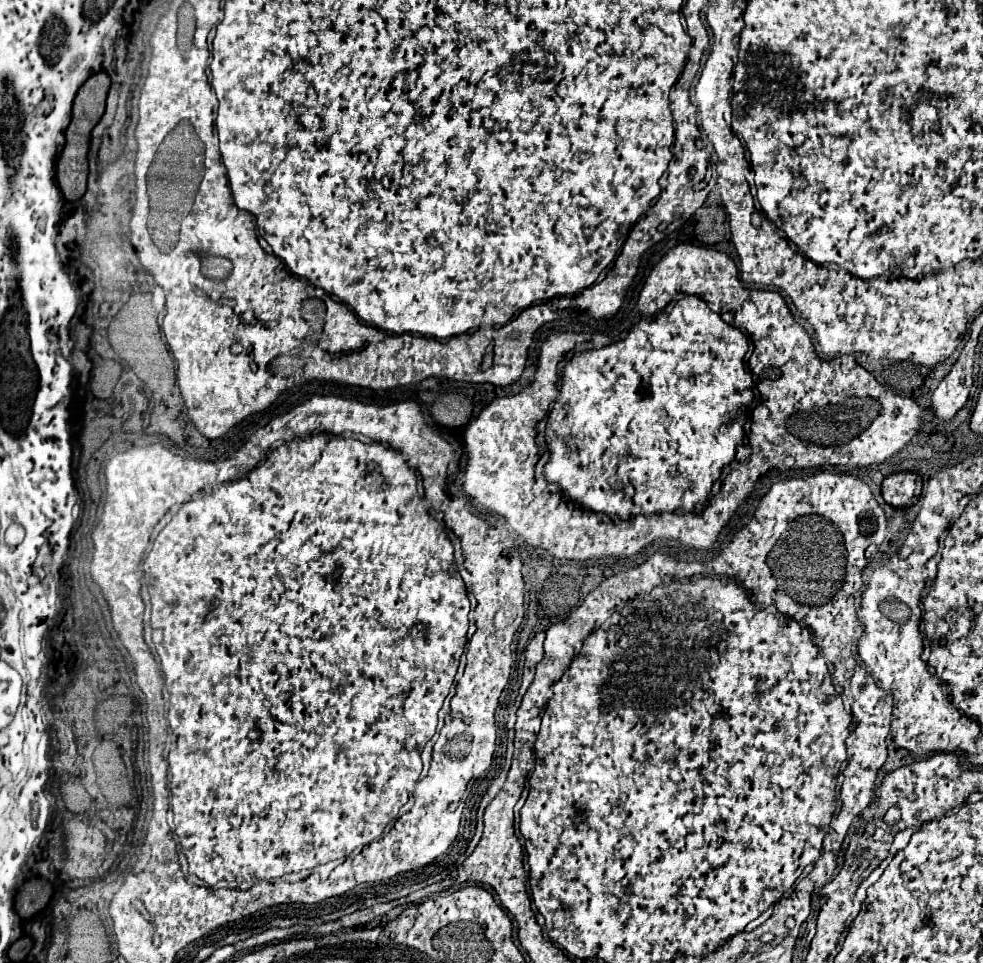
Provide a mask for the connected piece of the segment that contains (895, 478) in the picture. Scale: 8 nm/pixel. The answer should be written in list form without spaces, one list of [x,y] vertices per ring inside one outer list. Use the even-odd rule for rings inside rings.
[[[898,472],[882,482],[882,498],[894,508],[908,508],[922,496],[922,478],[912,472]]]

